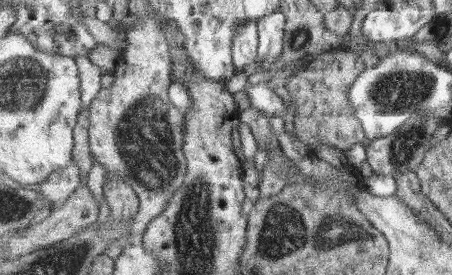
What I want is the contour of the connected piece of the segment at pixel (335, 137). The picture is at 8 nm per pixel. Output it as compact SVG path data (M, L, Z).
M333 45L313 59L301 73L287 81L288 94L296 111L296 136L309 147L310 152L315 153L319 144L330 144L347 153L351 146L365 140L366 132L355 116L349 95L349 88L365 70L365 60L360 54L350 50L337 50Z

